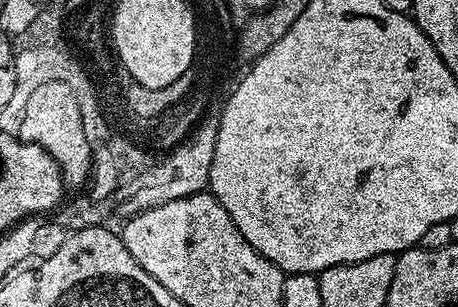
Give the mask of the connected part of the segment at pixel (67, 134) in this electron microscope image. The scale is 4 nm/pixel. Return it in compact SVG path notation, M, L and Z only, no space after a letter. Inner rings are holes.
M47 84L47 88L40 88L28 104L27 117L24 124L17 130L17 135L25 143L33 143L45 149L55 159L60 168L60 176L63 179L64 189L71 194L79 194L88 187L91 179L91 154L88 142L85 140L81 126L78 102L71 90L63 90L63 84Z

